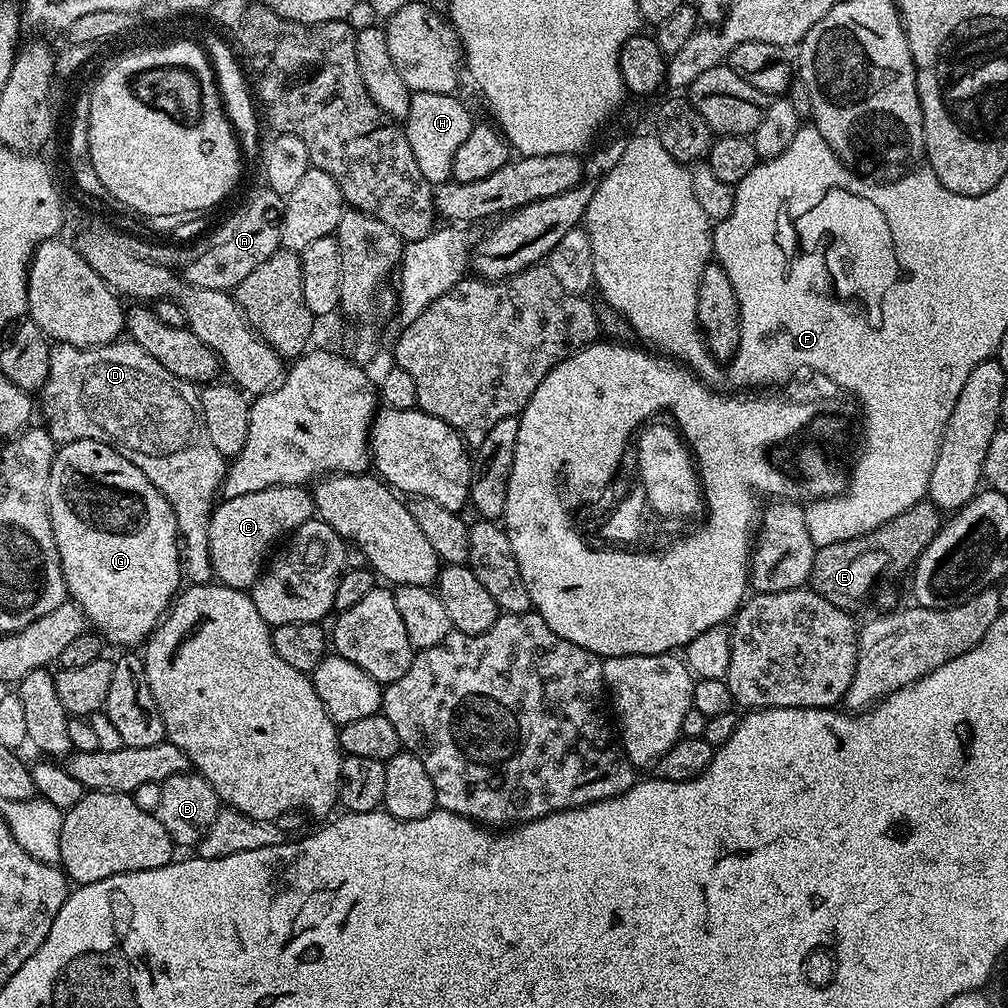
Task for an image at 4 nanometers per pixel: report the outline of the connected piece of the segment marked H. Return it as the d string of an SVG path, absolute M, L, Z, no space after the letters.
M413 92L410 98L408 117L402 122L406 138L410 142L410 151L414 153L414 162L418 162L418 170L422 170L422 178L433 186L447 184L452 180L454 154L458 154L458 146L466 142L474 123L474 117L468 108L459 100L459 95L426 94Z

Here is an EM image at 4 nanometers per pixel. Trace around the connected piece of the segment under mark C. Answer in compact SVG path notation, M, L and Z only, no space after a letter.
M275 484L266 490L238 494L238 498L221 499L212 509L212 521L208 527L211 575L227 588L251 589L264 571L273 549L313 516L311 491L299 484Z

